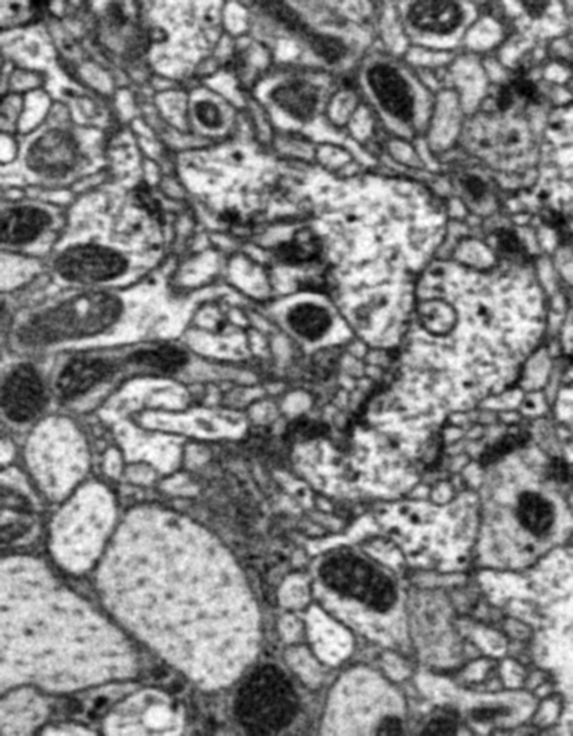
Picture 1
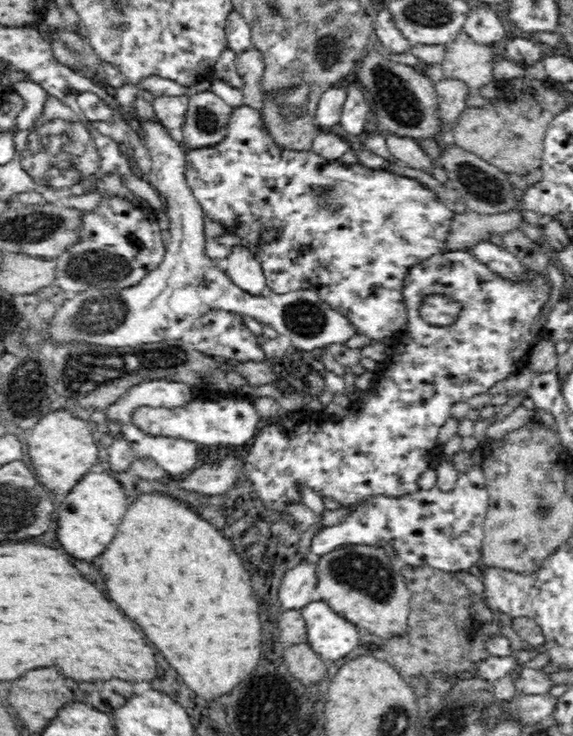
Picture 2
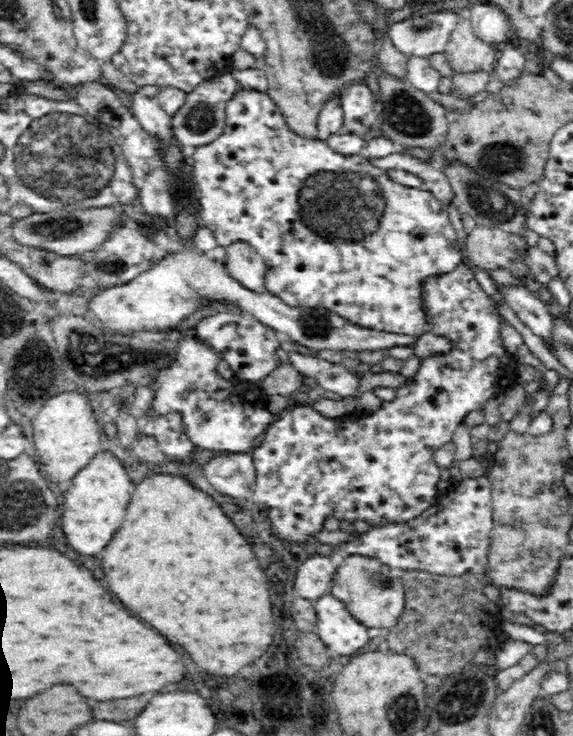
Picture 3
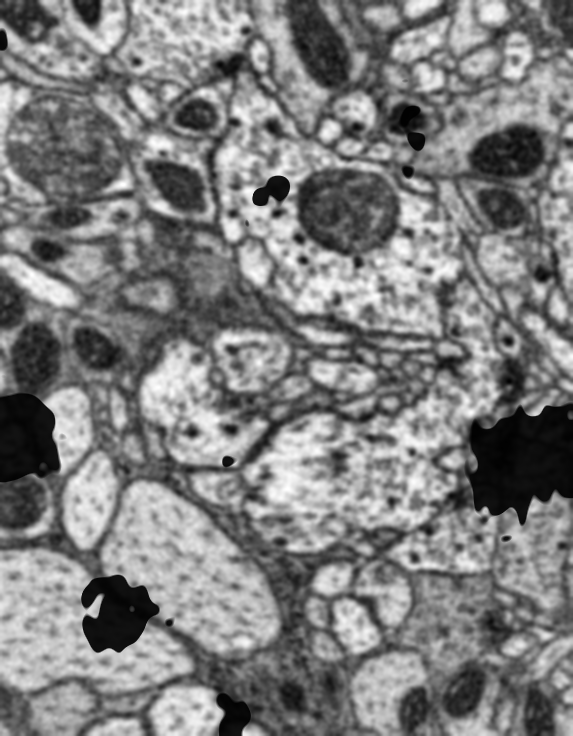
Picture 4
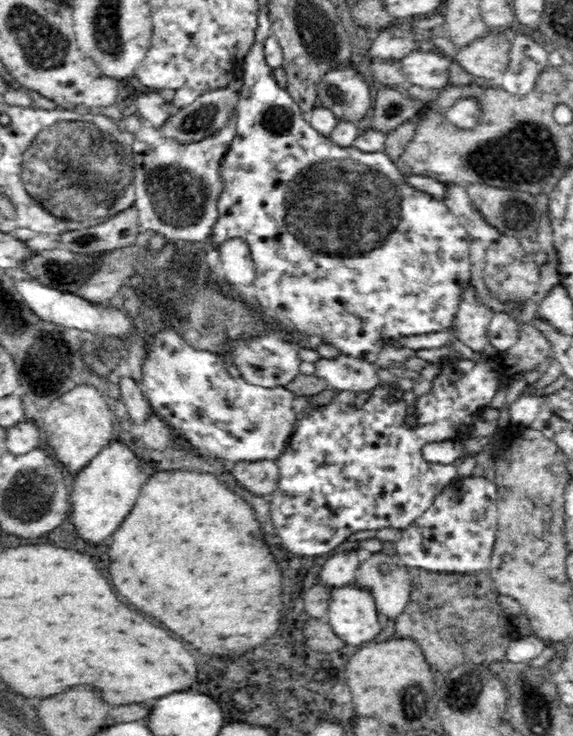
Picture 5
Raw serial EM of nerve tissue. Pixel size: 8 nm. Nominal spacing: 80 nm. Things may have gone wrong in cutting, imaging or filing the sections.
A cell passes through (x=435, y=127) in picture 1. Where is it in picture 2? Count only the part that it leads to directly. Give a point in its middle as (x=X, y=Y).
(x=452, y=93)

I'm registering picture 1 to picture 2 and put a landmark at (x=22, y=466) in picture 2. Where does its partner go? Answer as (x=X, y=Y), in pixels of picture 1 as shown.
(x=20, y=466)

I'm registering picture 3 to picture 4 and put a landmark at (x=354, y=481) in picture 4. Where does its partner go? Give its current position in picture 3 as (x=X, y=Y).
(x=338, y=478)

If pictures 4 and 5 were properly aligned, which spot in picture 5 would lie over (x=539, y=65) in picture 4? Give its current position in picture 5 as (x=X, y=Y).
(x=543, y=70)

